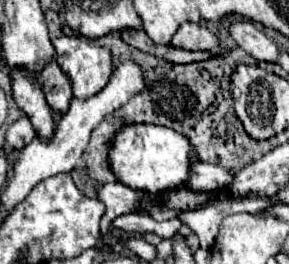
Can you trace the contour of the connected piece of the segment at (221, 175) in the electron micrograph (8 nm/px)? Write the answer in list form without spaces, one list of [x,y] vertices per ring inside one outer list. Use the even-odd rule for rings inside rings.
[[[191,162],[189,180],[185,182],[191,190],[215,190],[221,186],[227,186],[233,180],[233,174],[221,170],[221,166],[205,164],[205,162]]]

